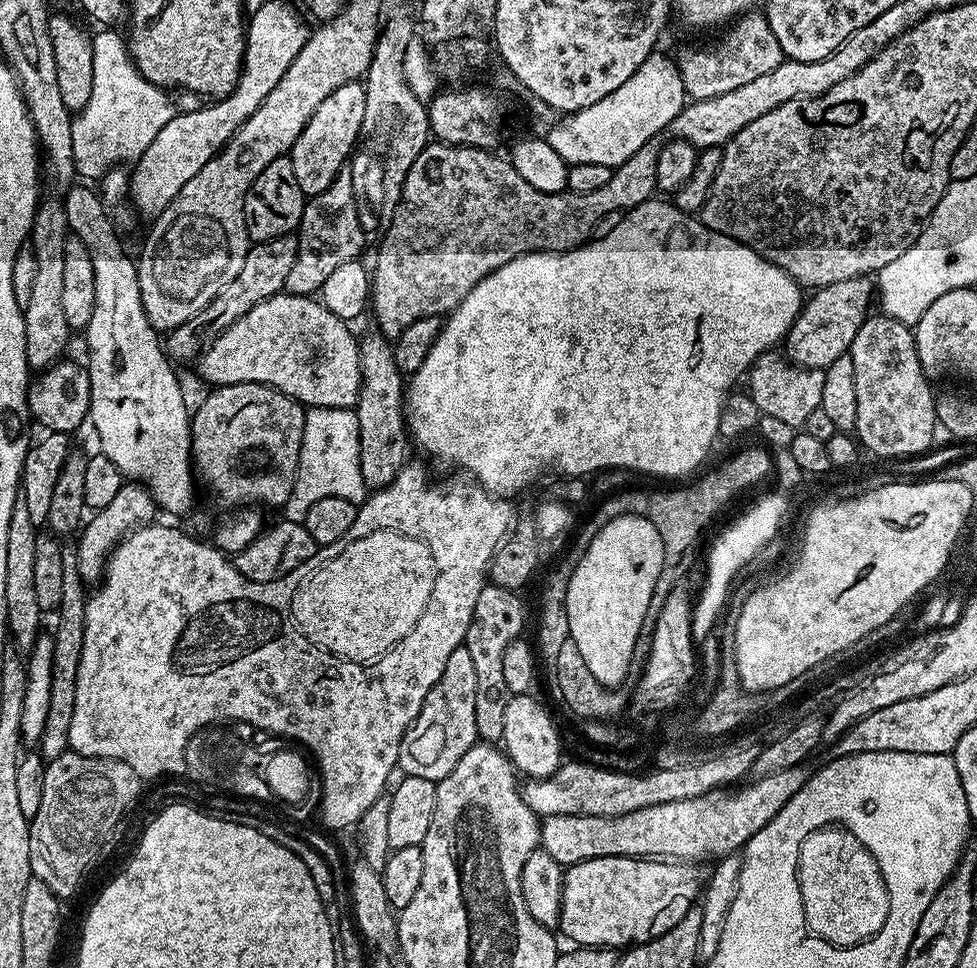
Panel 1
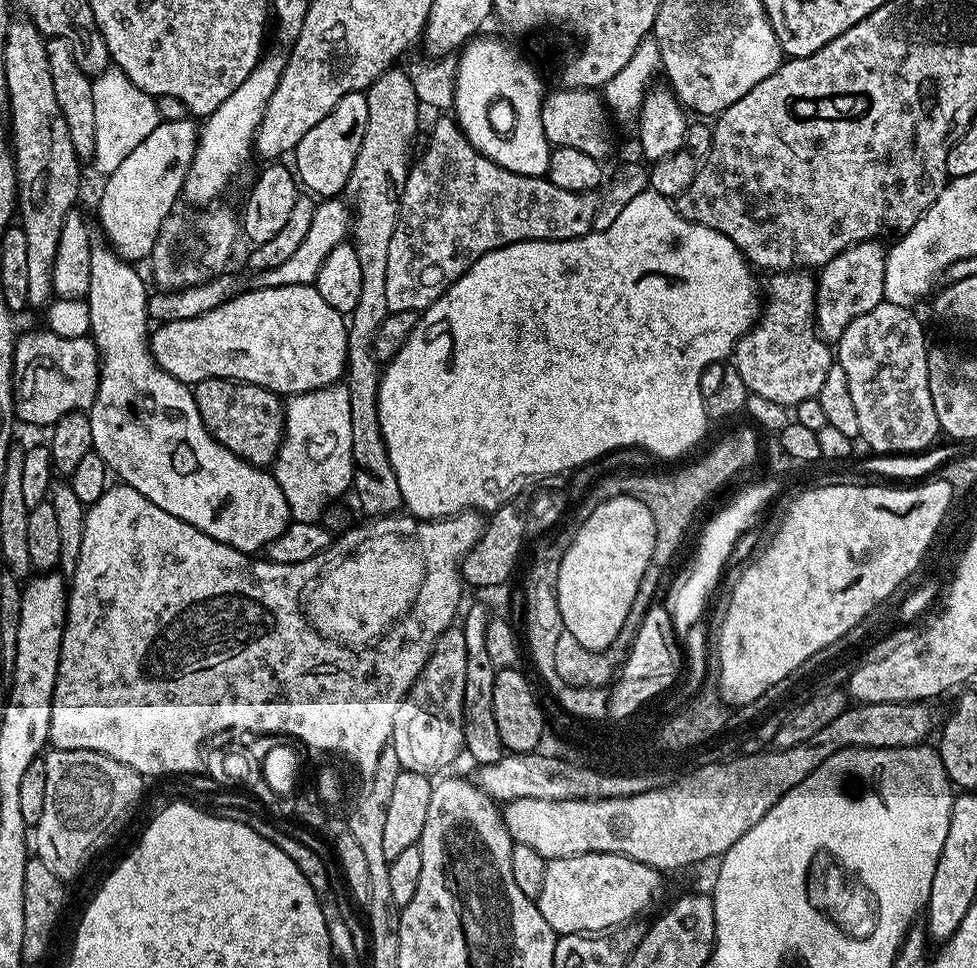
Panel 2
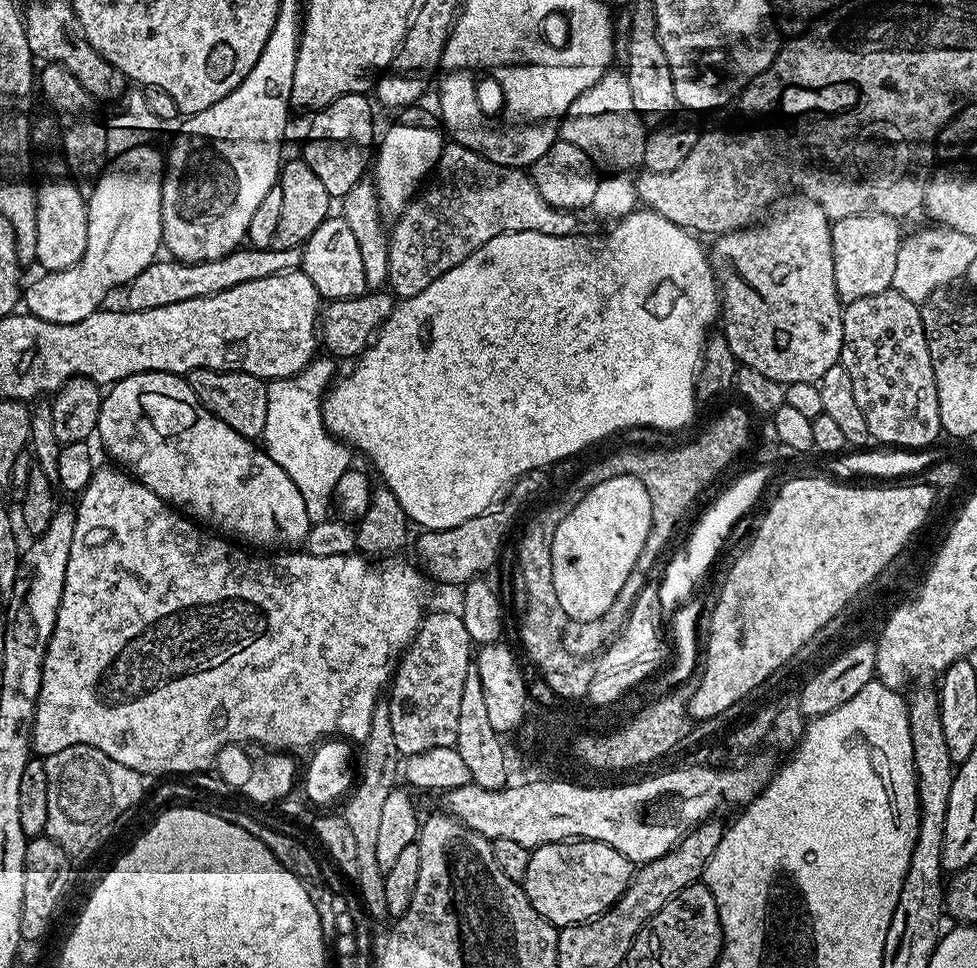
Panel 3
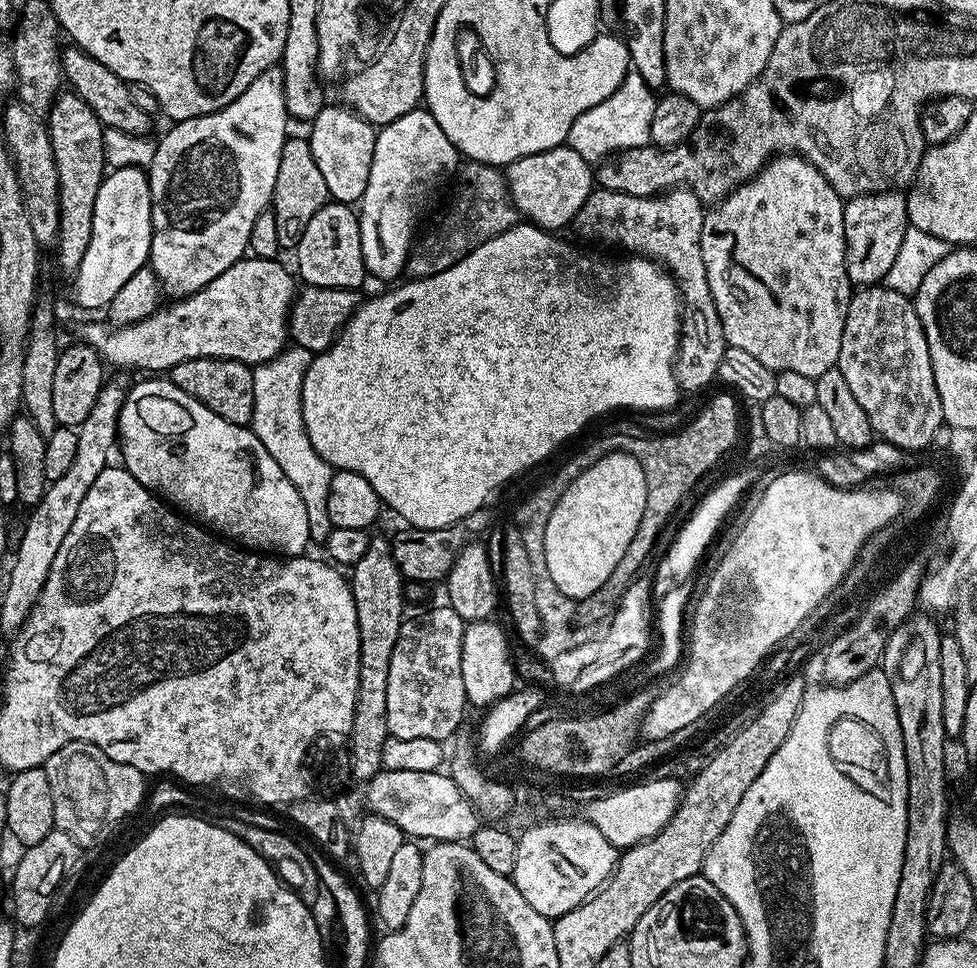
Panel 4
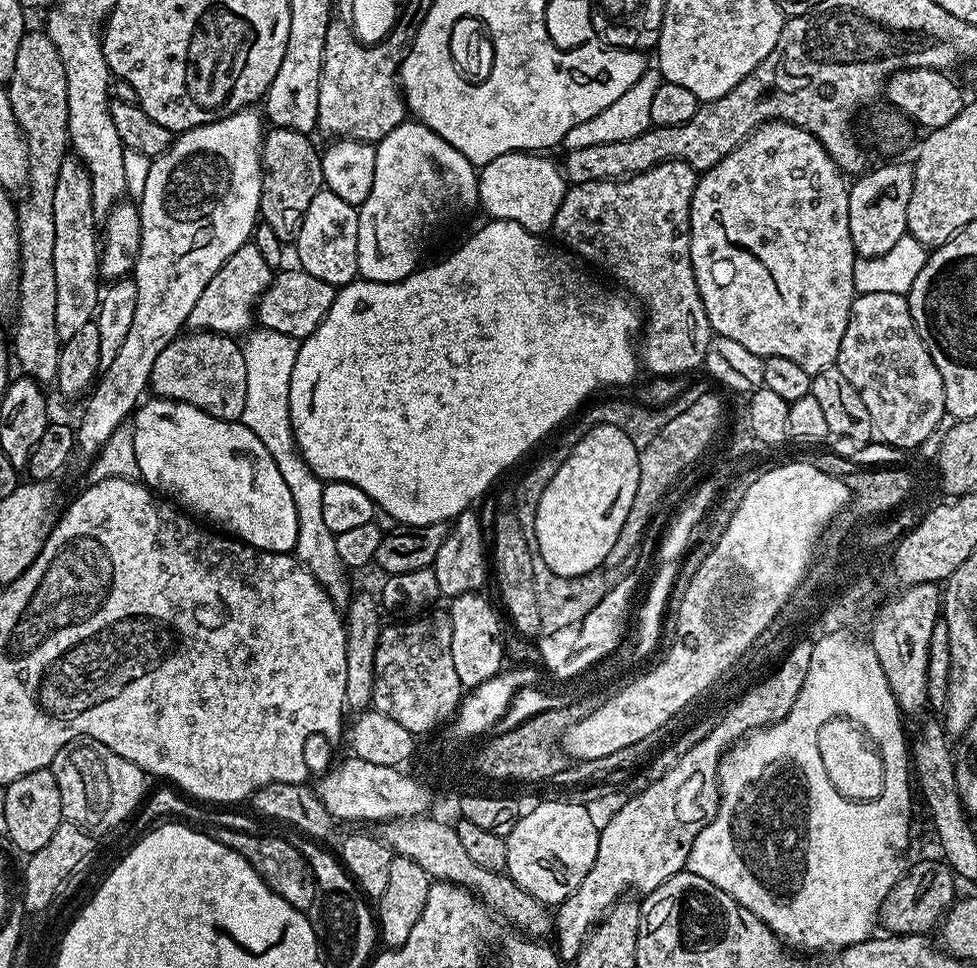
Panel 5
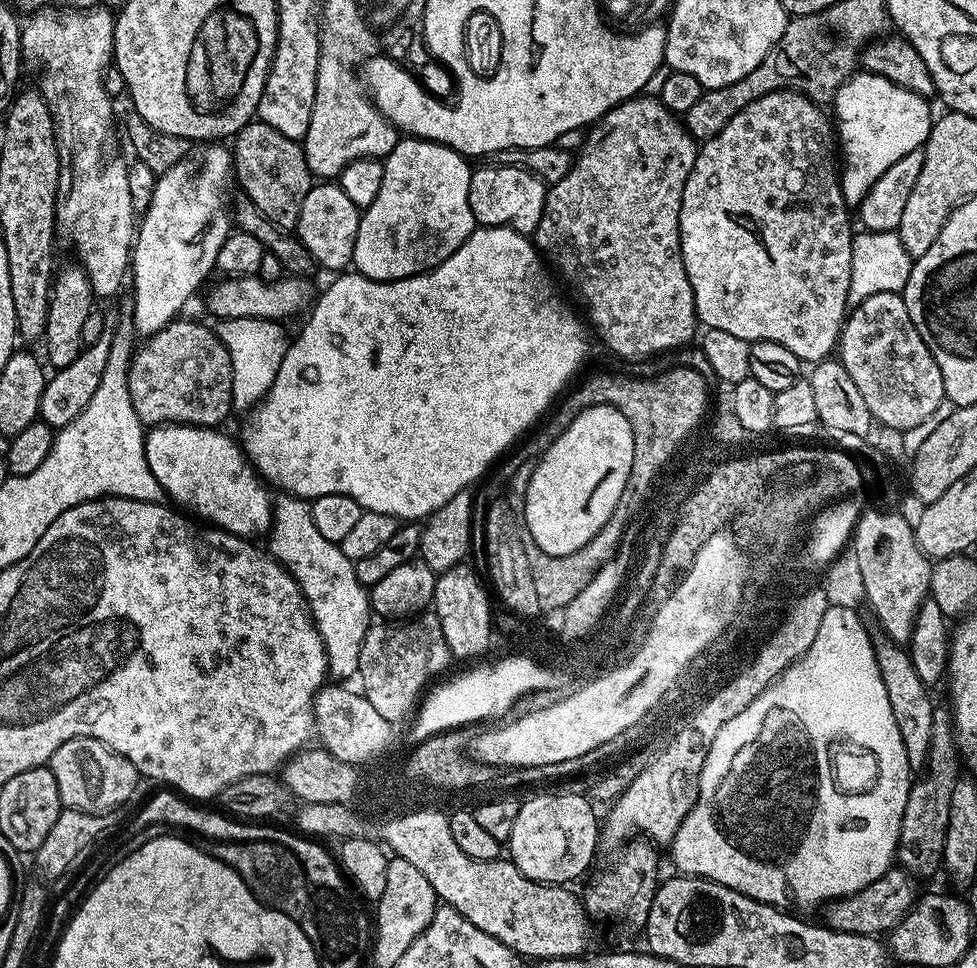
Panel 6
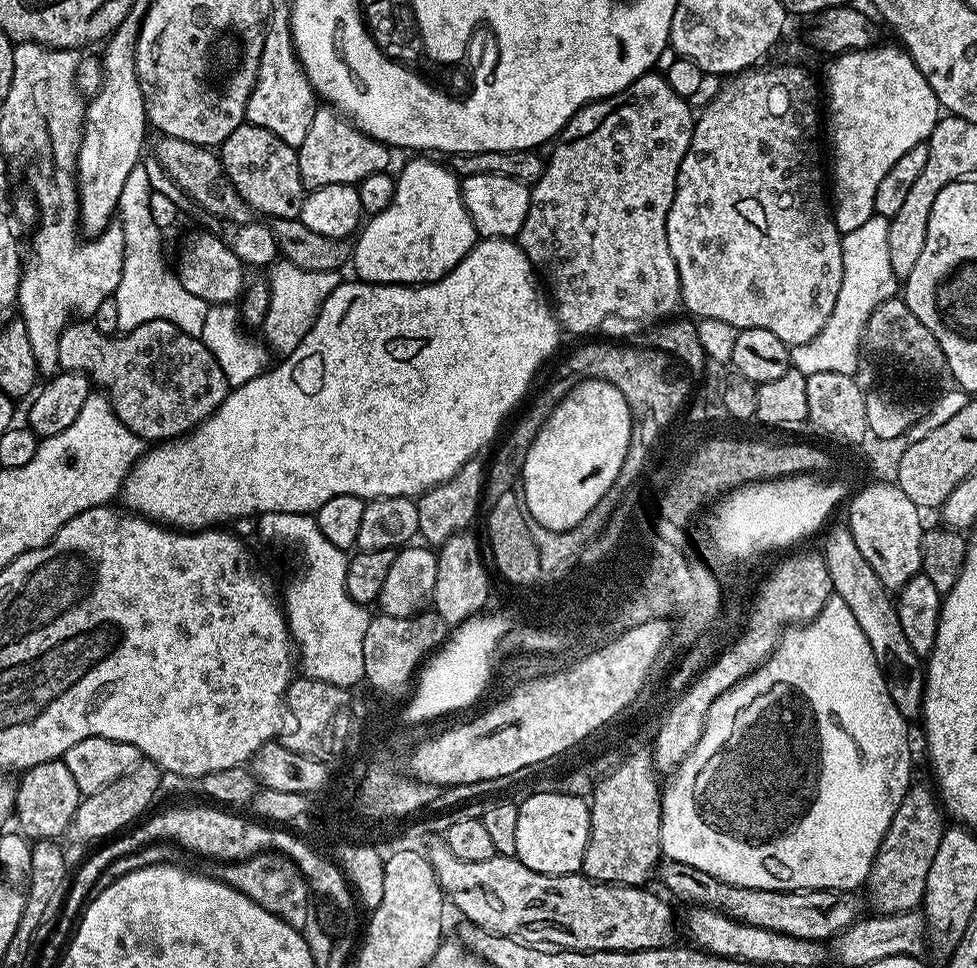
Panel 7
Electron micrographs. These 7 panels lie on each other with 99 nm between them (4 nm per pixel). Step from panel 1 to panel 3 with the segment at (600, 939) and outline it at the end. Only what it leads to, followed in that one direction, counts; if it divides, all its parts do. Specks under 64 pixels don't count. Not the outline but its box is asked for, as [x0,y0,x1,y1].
[522,840,634,926]

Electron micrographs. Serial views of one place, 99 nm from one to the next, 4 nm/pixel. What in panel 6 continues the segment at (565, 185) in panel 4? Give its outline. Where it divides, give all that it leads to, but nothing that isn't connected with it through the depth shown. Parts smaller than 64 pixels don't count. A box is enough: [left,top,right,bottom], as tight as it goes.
[470,166,546,237]

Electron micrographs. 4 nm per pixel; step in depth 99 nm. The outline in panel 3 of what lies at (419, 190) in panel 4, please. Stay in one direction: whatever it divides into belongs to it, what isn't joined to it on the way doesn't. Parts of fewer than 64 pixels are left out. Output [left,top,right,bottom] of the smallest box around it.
[374,116,446,217]

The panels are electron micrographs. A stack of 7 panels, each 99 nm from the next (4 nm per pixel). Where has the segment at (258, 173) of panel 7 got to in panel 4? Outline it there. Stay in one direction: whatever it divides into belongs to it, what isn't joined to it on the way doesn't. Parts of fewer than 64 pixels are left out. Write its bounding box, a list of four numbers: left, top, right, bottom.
[270,139,330,250]

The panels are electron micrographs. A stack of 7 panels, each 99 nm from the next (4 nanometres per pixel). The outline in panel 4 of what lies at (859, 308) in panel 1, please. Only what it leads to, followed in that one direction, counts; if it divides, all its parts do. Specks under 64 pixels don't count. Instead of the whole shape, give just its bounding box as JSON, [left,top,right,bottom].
[844,190,910,286]

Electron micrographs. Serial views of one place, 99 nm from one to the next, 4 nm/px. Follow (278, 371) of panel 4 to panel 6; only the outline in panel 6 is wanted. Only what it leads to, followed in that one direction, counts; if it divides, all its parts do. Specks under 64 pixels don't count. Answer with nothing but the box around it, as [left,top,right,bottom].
[214,318,374,677]

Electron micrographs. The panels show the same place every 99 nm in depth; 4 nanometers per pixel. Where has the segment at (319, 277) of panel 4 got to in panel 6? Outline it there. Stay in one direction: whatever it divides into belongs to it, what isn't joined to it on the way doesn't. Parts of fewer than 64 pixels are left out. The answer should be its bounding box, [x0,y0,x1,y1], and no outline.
[294,182,361,270]

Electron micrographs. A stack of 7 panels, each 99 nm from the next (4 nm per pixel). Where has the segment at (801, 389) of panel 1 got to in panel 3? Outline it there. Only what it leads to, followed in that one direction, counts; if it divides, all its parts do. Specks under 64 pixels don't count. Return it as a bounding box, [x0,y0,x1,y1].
[711,195,844,386]

